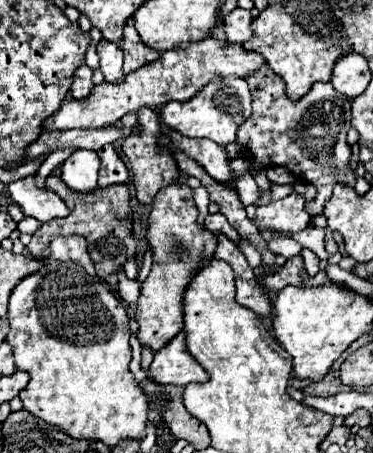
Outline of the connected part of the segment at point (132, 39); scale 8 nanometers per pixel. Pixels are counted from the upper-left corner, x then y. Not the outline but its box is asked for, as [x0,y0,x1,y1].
[121,17,161,75]

